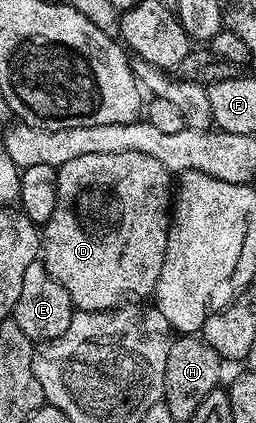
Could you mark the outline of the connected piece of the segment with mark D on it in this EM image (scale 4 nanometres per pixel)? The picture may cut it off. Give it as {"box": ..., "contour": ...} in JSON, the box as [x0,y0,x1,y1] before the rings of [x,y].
{"box":[42,153,174,311],"contour":[[[86,153],[82,157],[74,157],[74,161],[66,161],[56,173],[58,181],[58,201],[54,201],[54,213],[50,213],[50,221],[42,225],[42,262],[44,268],[70,293],[72,305],[76,311],[111,311],[129,301],[144,301],[153,294],[158,285],[158,277],[162,273],[162,261],[166,253],[170,212],[174,202],[174,179],[162,165],[146,153]]]}

